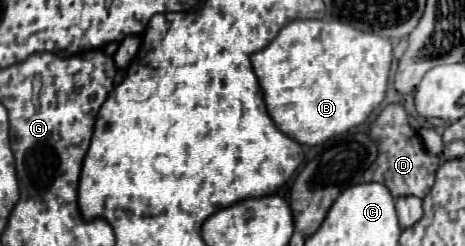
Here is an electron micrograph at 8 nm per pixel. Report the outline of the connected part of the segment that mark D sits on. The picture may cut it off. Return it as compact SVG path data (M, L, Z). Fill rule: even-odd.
M400 103L386 105L380 111L380 115L376 117L376 121L372 123L370 137L378 143L380 153L378 153L378 159L374 161L374 165L364 173L364 181L380 183L380 177L384 177L382 181L394 199L398 199L402 195L416 195L422 199L430 191L430 187L434 185L434 173L440 165L440 159L430 155L424 149L422 139L408 125L408 115L406 115L404 107Z

